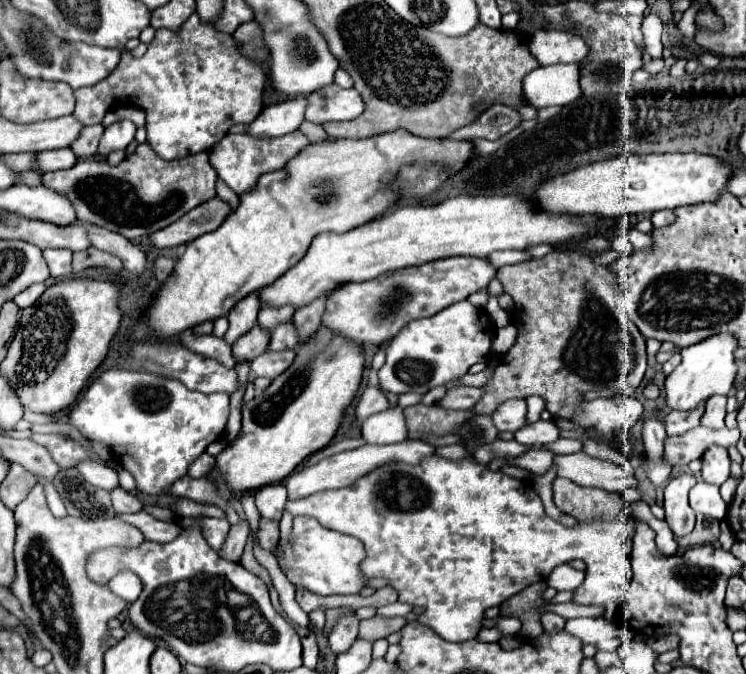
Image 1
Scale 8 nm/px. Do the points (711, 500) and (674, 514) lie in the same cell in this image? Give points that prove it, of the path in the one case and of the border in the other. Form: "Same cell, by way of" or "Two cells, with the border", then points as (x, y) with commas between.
Two cells, with the border (697, 514), (691, 508), (689, 496), (691, 490), (698, 484), (698, 481), (700, 479)

